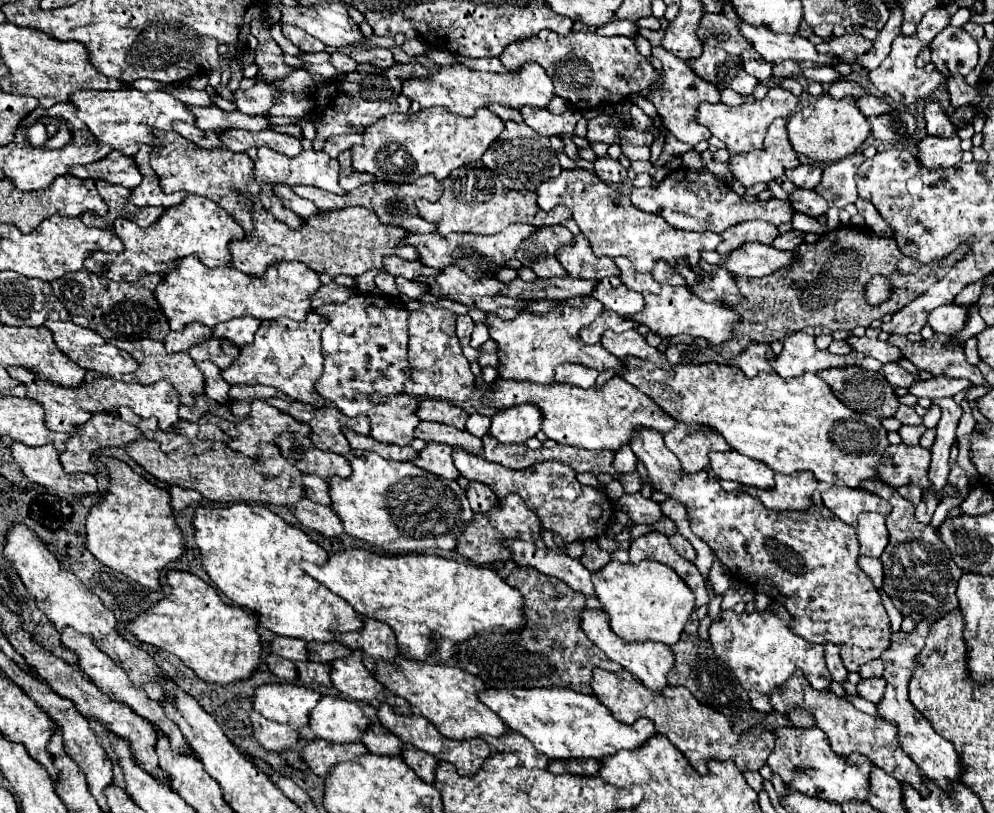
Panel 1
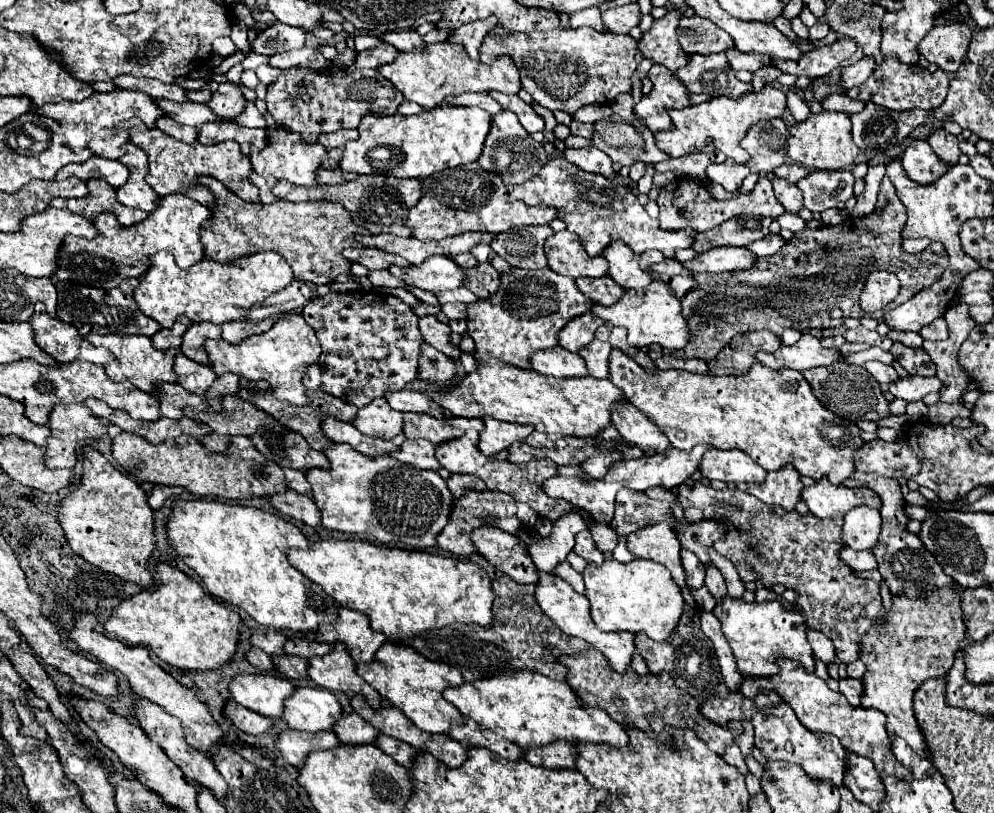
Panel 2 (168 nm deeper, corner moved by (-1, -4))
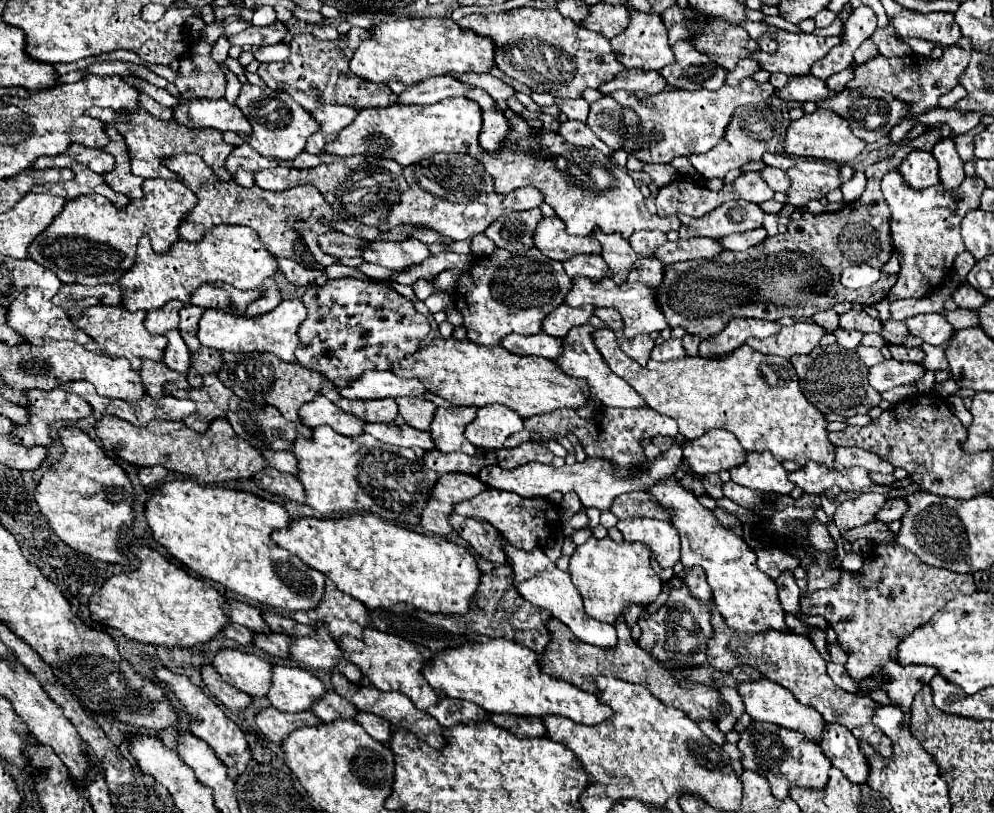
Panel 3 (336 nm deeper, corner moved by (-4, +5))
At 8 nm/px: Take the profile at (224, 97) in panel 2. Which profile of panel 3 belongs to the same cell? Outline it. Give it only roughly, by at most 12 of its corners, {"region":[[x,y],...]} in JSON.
{"region":[[216,19],[192,47],[194,73],[176,71],[172,83],[184,99],[224,97],[226,77],[210,57]]}

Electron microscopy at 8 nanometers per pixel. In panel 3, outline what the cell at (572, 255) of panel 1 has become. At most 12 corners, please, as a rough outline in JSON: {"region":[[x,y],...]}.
{"region":[[558,217],[538,223],[534,247],[556,261],[600,253],[594,237],[568,235]]}

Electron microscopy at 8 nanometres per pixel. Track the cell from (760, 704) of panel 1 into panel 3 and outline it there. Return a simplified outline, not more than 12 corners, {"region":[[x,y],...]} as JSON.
{"region":[[624,519],[624,541],[650,547],[660,567],[680,561],[680,537],[668,521]]}

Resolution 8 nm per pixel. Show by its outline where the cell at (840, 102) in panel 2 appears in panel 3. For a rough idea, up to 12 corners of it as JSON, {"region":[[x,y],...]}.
{"region":[[812,75],[790,77],[776,91],[784,101],[818,101],[836,95]]}

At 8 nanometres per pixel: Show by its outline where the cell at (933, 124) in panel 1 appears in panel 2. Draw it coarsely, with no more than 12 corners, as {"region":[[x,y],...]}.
{"region":[[937,128],[929,144],[941,160],[957,164],[959,140]]}

